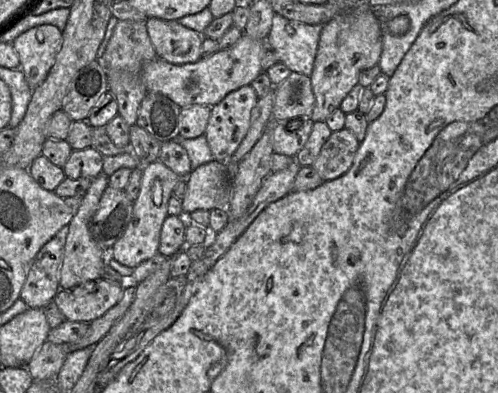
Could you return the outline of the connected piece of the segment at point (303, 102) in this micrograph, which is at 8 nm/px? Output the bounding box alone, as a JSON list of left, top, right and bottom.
[272,71,315,122]

